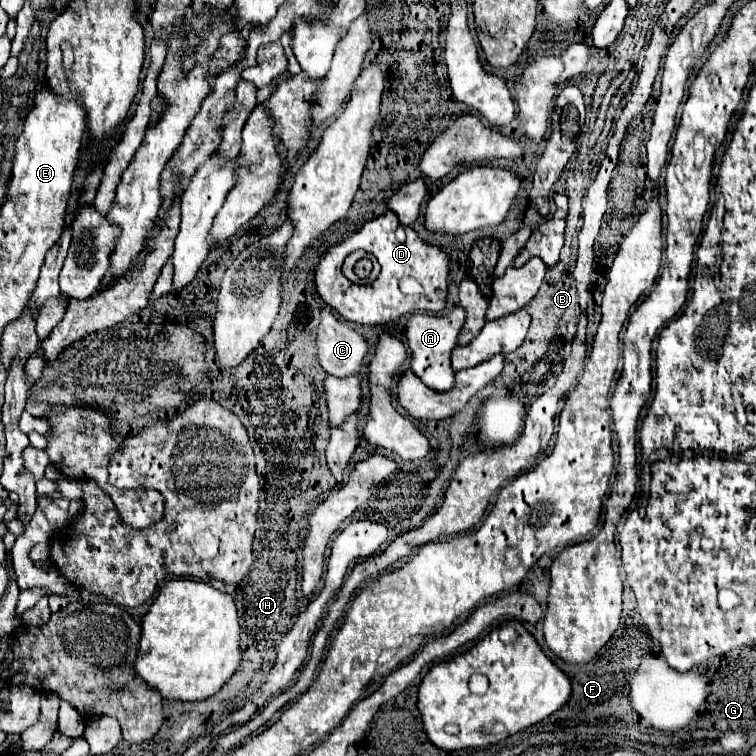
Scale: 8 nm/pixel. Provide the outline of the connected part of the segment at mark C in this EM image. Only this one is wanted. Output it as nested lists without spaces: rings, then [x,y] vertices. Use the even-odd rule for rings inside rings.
[[[320,311],[320,325],[318,325],[318,363],[328,375],[334,377],[348,377],[358,373],[366,353],[368,343],[362,335],[350,329],[346,323],[338,321],[330,311]]]

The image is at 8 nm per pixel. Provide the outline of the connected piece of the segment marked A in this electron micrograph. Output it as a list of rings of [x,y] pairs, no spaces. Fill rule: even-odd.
[[[454,307],[450,313],[444,315],[430,315],[430,313],[414,313],[406,321],[406,339],[410,349],[410,369],[418,375],[428,387],[436,391],[448,391],[454,385],[454,371],[450,367],[450,353],[456,347],[458,333],[464,325],[464,309]]]

